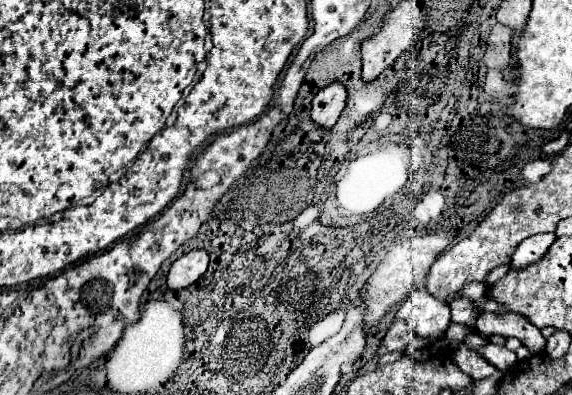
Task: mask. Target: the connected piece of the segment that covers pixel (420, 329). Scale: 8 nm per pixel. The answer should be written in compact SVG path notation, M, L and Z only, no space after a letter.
M423 288L407 296L395 318L405 320L421 338L437 340L451 324L451 310L447 302L435 300L435 296Z

